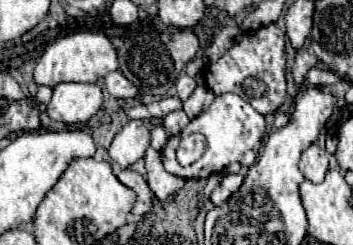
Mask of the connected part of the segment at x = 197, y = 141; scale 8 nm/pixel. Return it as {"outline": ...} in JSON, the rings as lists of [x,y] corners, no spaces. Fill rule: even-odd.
{"outline":[[[191,134],[191,136],[181,138],[181,144],[177,148],[179,164],[183,164],[183,166],[193,164],[203,154],[203,148],[205,148],[205,140],[199,134]]]}

